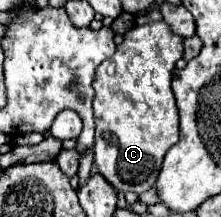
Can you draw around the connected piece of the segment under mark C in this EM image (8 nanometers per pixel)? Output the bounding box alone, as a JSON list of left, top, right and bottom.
[93,21,183,195]

